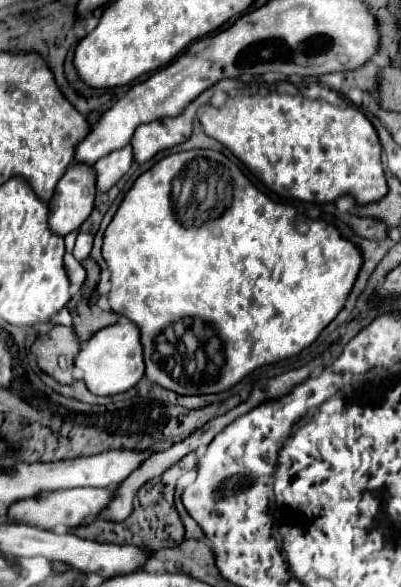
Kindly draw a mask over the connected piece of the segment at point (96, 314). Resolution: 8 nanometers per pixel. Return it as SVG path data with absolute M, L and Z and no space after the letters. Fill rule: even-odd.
M92 258L84 260L84 266L88 270L88 280L84 282L82 290L78 294L74 294L74 298L68 304L68 310L74 316L74 330L76 330L76 336L78 336L80 342L90 340L100 328L110 326L110 324L118 322L118 318L120 318L116 312L100 310L98 304L88 298L96 290L100 268Z

